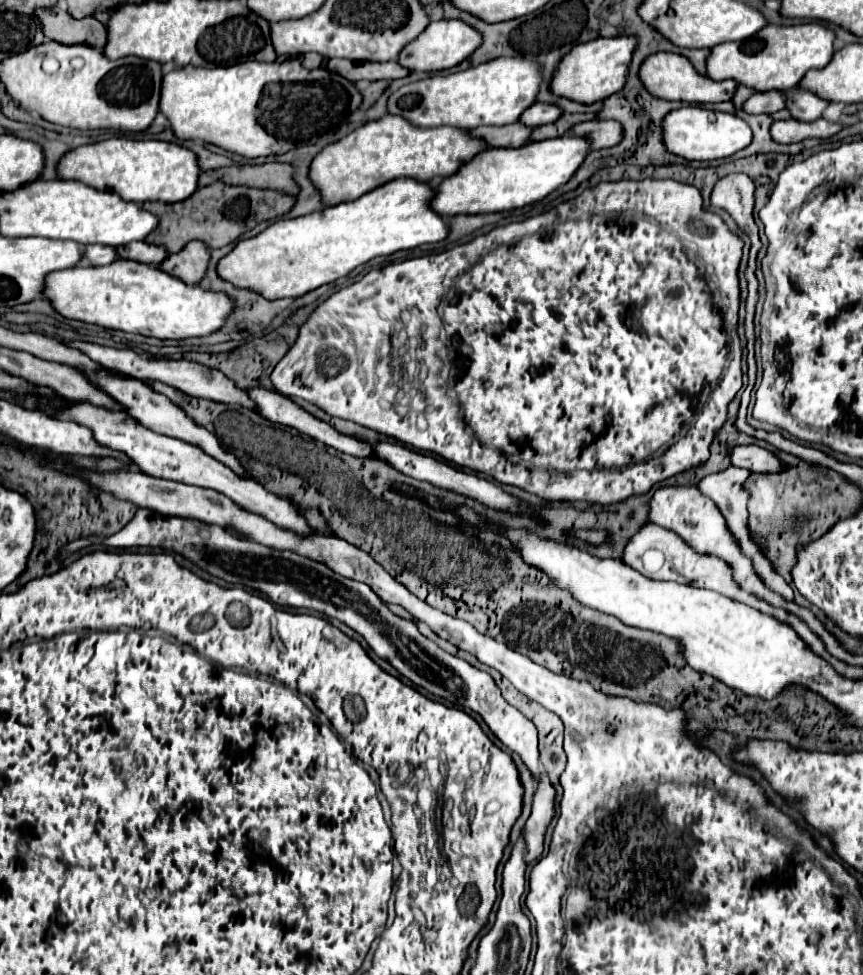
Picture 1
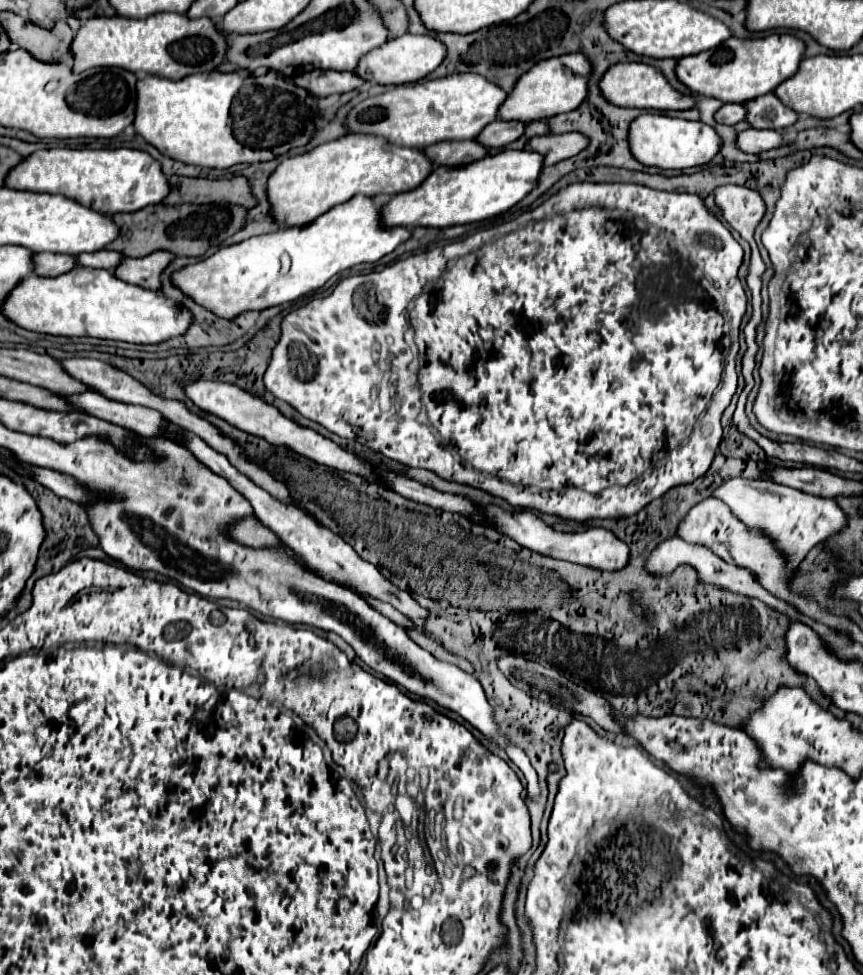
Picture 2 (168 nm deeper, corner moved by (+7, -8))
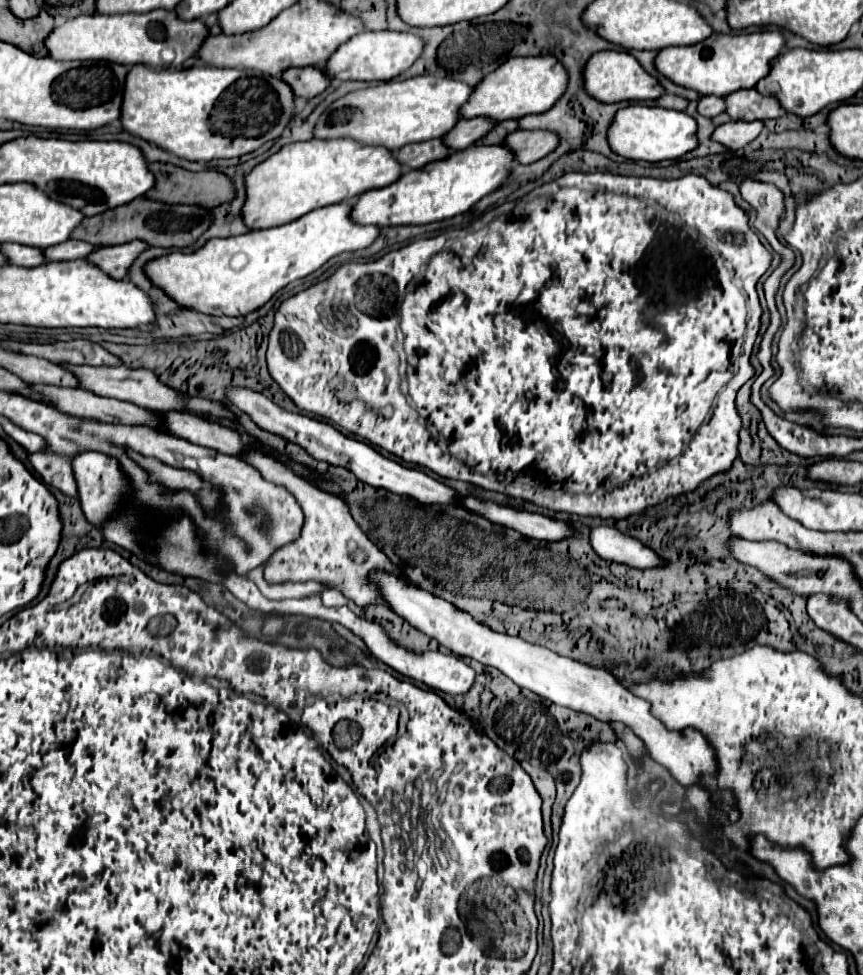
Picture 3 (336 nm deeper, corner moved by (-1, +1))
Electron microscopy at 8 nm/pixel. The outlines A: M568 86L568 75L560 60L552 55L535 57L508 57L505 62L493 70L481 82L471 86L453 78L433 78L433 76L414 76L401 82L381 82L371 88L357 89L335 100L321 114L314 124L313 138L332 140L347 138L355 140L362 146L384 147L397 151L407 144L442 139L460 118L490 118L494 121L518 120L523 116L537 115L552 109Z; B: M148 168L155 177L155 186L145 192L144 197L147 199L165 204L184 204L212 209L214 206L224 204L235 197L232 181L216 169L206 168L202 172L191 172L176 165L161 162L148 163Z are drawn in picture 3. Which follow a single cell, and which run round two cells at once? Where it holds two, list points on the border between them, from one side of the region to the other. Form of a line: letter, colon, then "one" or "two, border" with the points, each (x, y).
A: two, border (472, 86), (471, 94), (459, 108), (460, 117)
B: one

